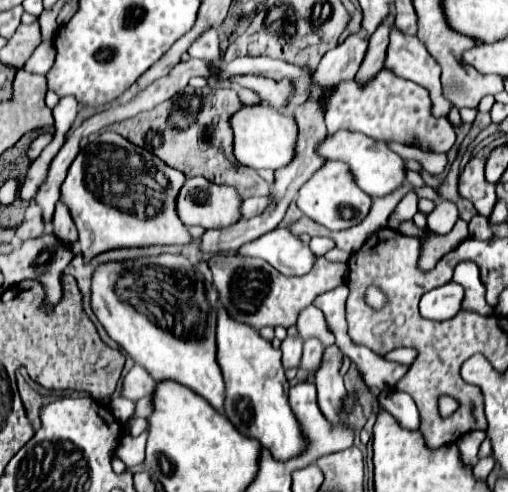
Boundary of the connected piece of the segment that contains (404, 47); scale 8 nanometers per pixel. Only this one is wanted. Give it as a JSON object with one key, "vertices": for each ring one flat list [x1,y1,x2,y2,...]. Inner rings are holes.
{"vertices":[[391,25,389,29,389,47,387,47,387,57,385,57,385,63,383,63,385,69,389,69,391,73,395,73,397,77,401,79,407,79,407,81,413,81,421,87,425,87,429,91,429,97,431,97,431,113,435,117,447,117,449,109,453,107,441,93,441,81,439,81,439,75,441,75,441,67,437,65,437,61,427,53,427,49,423,49,423,45,417,41,417,37,411,37,411,35,403,35,397,27]]}

